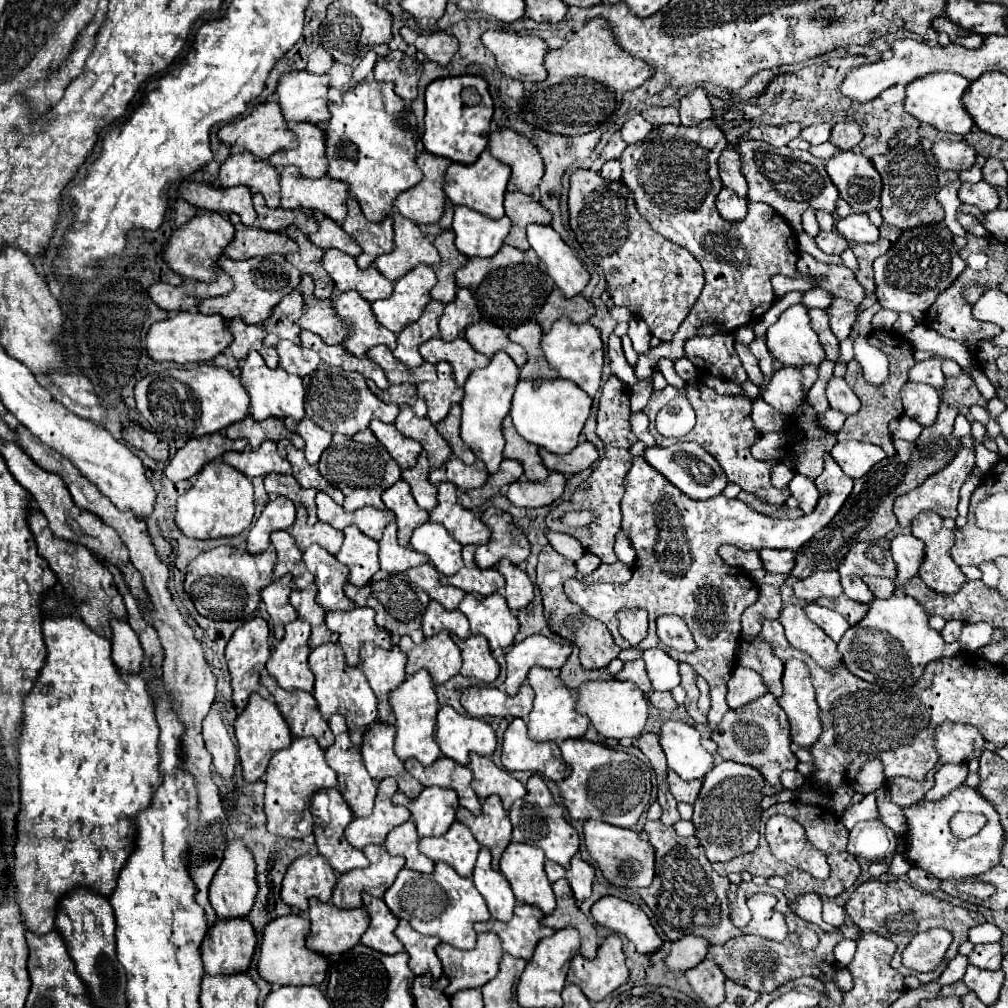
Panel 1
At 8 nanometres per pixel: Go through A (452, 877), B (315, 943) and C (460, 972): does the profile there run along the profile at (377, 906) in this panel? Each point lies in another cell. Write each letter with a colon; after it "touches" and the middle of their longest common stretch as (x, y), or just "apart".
A: touches (389, 909)
B: touches (368, 924)
C: apart

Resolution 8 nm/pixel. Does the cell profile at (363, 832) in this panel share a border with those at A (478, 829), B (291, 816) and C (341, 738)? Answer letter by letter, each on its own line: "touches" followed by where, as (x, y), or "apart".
A: apart
B: apart
C: touches (373, 804)

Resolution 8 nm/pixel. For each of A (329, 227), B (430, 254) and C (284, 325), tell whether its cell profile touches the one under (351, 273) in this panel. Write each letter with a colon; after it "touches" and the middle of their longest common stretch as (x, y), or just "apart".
A: touches (342, 251)
B: touches (382, 274)
C: apart

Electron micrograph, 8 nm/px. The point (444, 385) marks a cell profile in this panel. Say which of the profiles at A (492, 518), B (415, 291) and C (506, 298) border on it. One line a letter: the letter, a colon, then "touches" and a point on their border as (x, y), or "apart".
A: apart
B: apart
C: apart

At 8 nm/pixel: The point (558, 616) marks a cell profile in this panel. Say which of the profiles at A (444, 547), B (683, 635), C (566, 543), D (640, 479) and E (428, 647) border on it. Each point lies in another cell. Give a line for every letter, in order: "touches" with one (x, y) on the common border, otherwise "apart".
A: apart
B: apart
C: touches (560, 553)
D: touches (588, 614)
E: apart

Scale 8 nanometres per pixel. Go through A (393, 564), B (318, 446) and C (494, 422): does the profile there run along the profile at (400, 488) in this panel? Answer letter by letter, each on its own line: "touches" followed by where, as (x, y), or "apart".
A: touches (397, 536)
B: apart
C: apart

